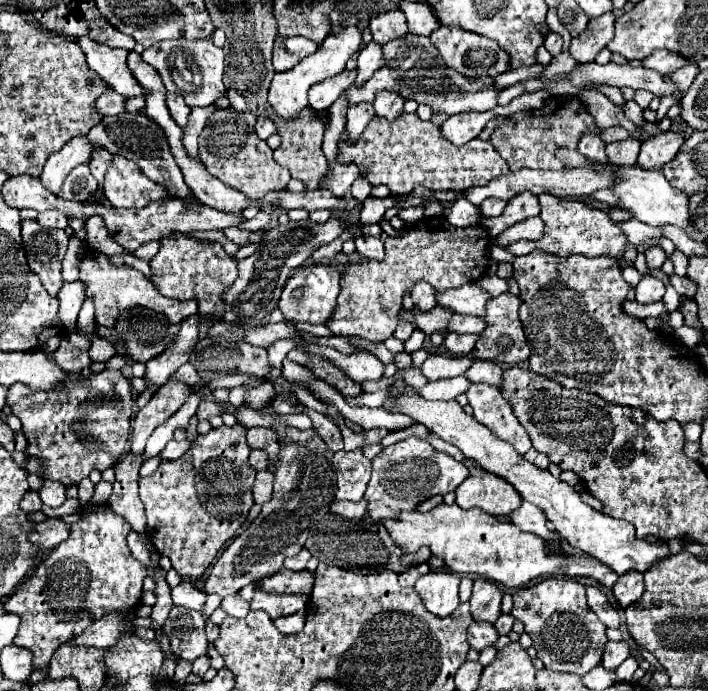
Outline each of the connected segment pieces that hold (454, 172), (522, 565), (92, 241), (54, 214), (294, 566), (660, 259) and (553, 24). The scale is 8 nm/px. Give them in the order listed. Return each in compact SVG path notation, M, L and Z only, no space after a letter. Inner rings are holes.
M402 113L392 123L374 117L362 137L352 145L346 143L346 135L342 135L338 159L342 163L356 163L372 185L386 185L394 195L408 195L418 185L430 191L464 191L468 187L486 185L510 171L492 143L472 139L456 147L442 139L440 129L432 121L422 121L416 113Z
M440 503L428 513L420 511L400 511L400 519L372 521L368 515L362 517L368 523L382 523L390 537L402 551L418 551L420 547L428 547L434 557L444 561L444 569L450 573L478 575L488 581L500 583L504 587L520 589L528 581L544 575L562 575L564 559L548 557L544 541L534 533L524 533L512 523L498 521L480 509L462 509L456 503L446 505Z
M94 213L86 222L86 243L88 247L98 253L106 255L128 253L133 254L131 251L120 247L109 235L106 229L102 216Z
M46 211L38 215L38 223L46 229L64 229L68 225L68 217L60 211Z
M302 549L296 557L286 559L286 561L284 561L284 567L286 567L286 569L292 569L292 571L304 571L308 559L310 559L310 551L308 551L308 549Z
M652 245L652 247L648 247L648 249L644 251L644 255L646 255L646 263L648 263L650 269L662 267L662 263L666 261L666 253L664 253L664 249L662 249L660 245Z
M556 9L548 10L547 16L546 16L546 22L552 31L556 31L557 33L560 33L560 35L562 35L562 38L563 38L562 53L569 53L571 36L569 31L564 27L564 25L560 23L560 20L558 19L558 16L557 16Z

